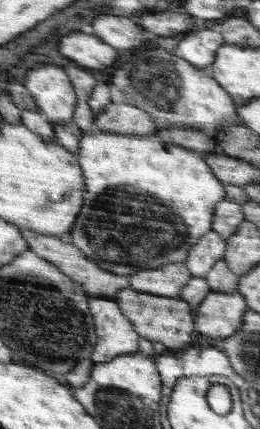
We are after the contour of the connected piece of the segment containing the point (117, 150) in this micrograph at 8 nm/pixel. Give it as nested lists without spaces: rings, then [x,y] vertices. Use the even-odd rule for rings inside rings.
[[[84,133],[76,155],[84,175],[86,192],[82,212],[70,232],[72,238],[65,236],[65,239],[72,240],[72,245],[76,244],[90,261],[114,274],[129,277],[146,268],[183,263],[198,238],[212,231],[214,208],[226,198],[224,183],[210,171],[210,166],[204,161],[205,154],[176,145],[170,140],[160,140],[156,135],[140,138],[138,135],[118,133]]]

